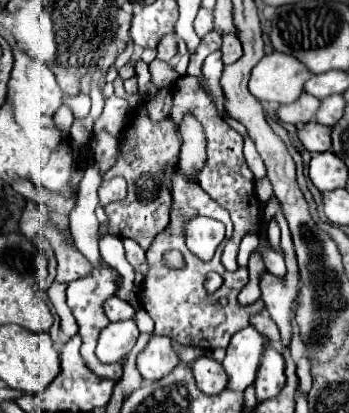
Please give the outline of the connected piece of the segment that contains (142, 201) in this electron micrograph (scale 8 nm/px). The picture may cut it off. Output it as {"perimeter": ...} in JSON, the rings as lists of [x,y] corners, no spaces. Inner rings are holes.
{"perimeter":[[[145,102],[133,110],[125,134],[127,138],[123,146],[123,156],[115,162],[115,166],[111,166],[103,174],[103,178],[109,180],[113,176],[123,176],[127,180],[129,194],[123,202],[113,202],[107,206],[109,222],[101,224],[99,232],[101,234],[109,232],[121,238],[133,238],[141,248],[147,250],[155,234],[167,228],[169,224],[169,212],[173,204],[171,174],[179,162],[179,136],[173,118],[163,118],[161,122],[153,122],[147,114]]]}

